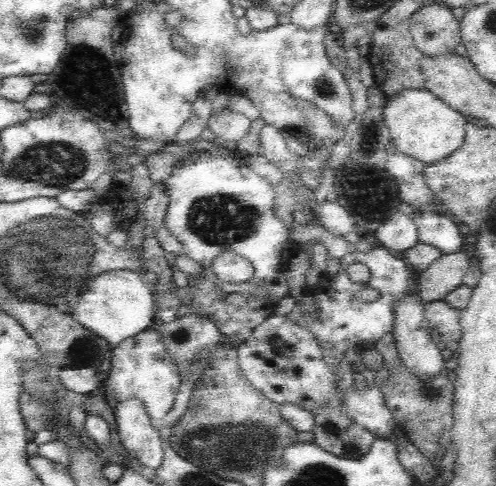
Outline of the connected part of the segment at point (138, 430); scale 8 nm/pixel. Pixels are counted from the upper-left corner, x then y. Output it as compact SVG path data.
M131 396L118 401L109 416L118 428L117 443L124 450L136 452L143 466L160 468L163 462L163 440L144 408L144 402Z

